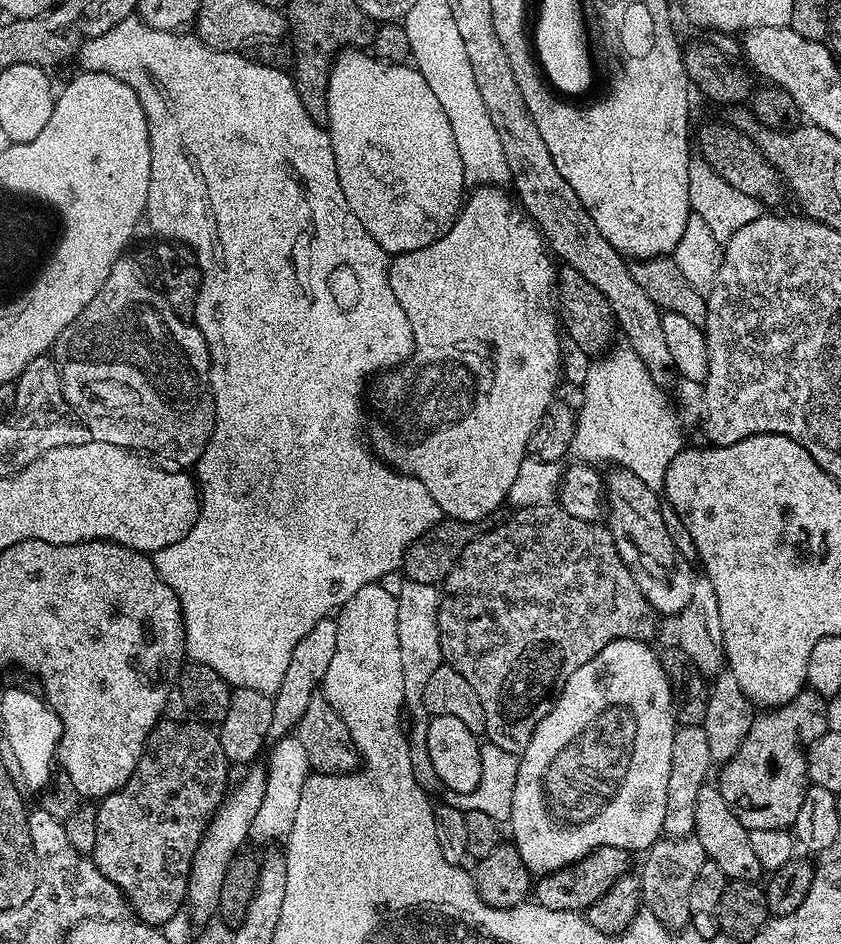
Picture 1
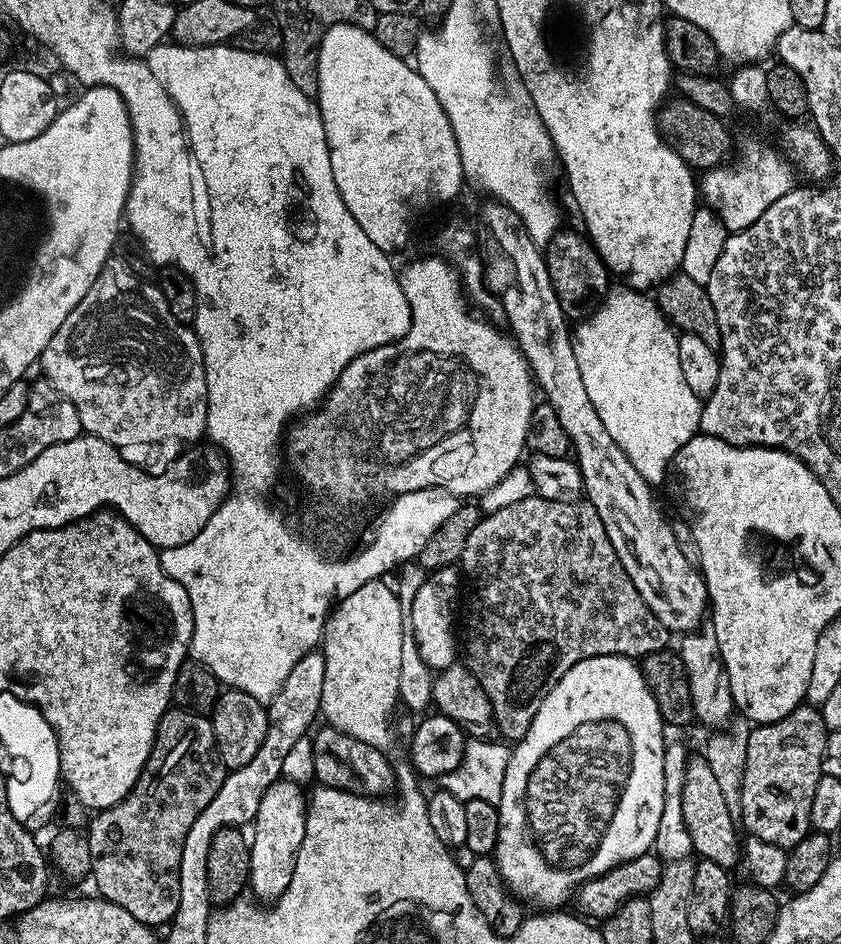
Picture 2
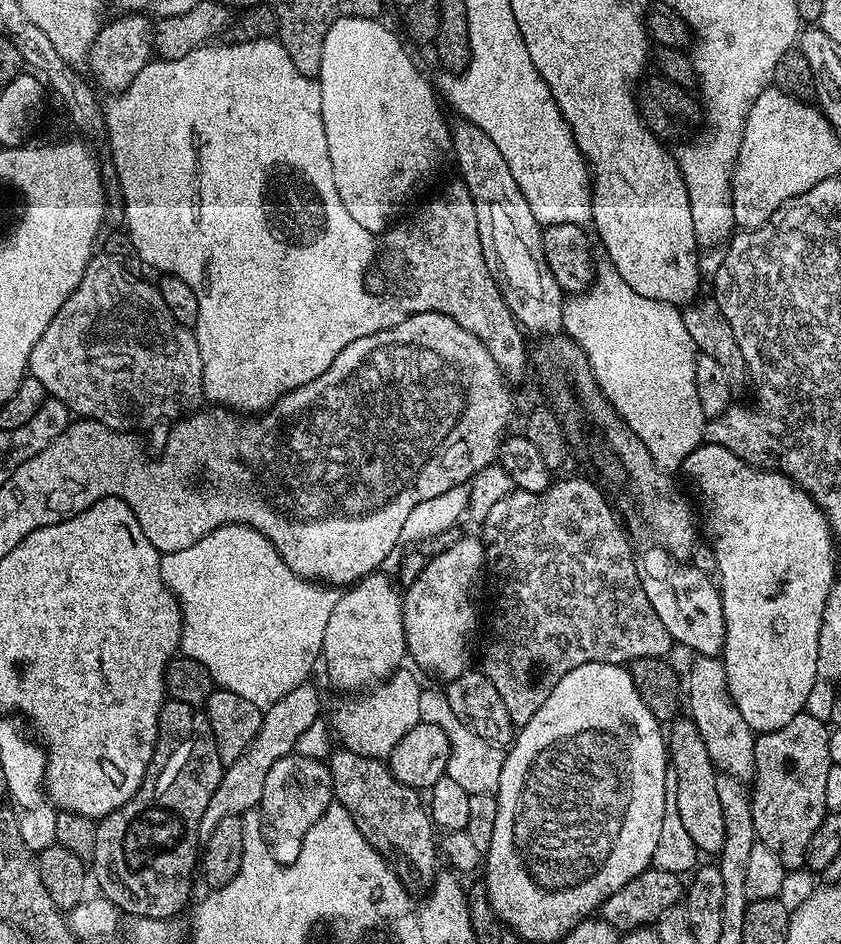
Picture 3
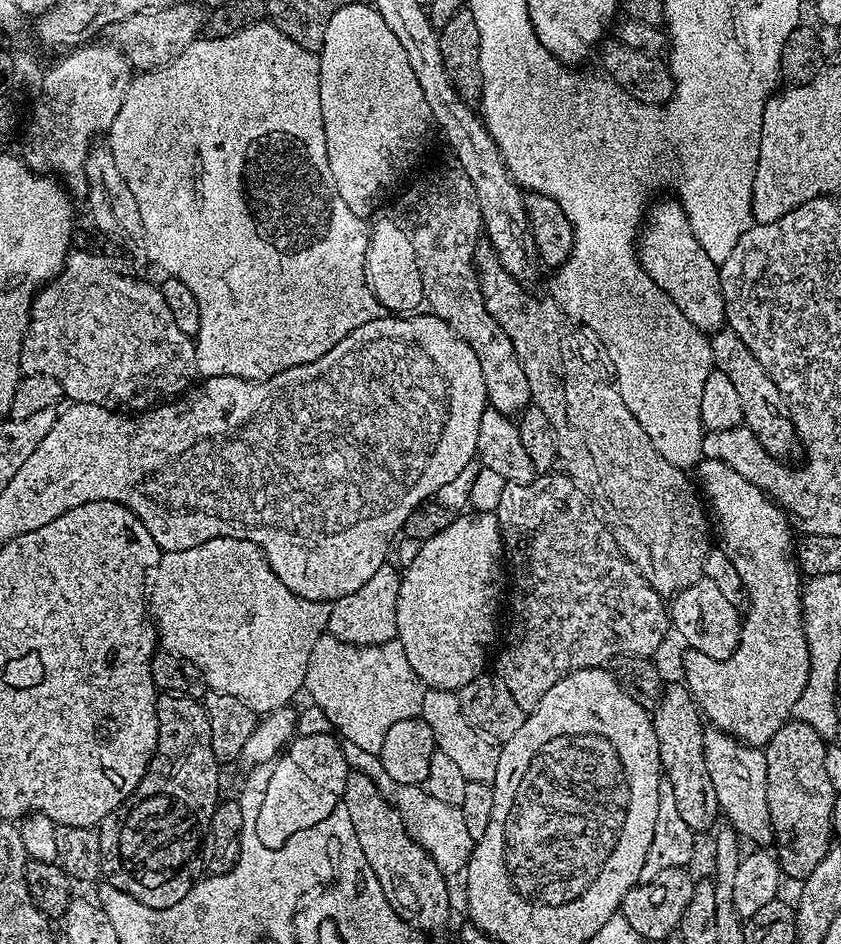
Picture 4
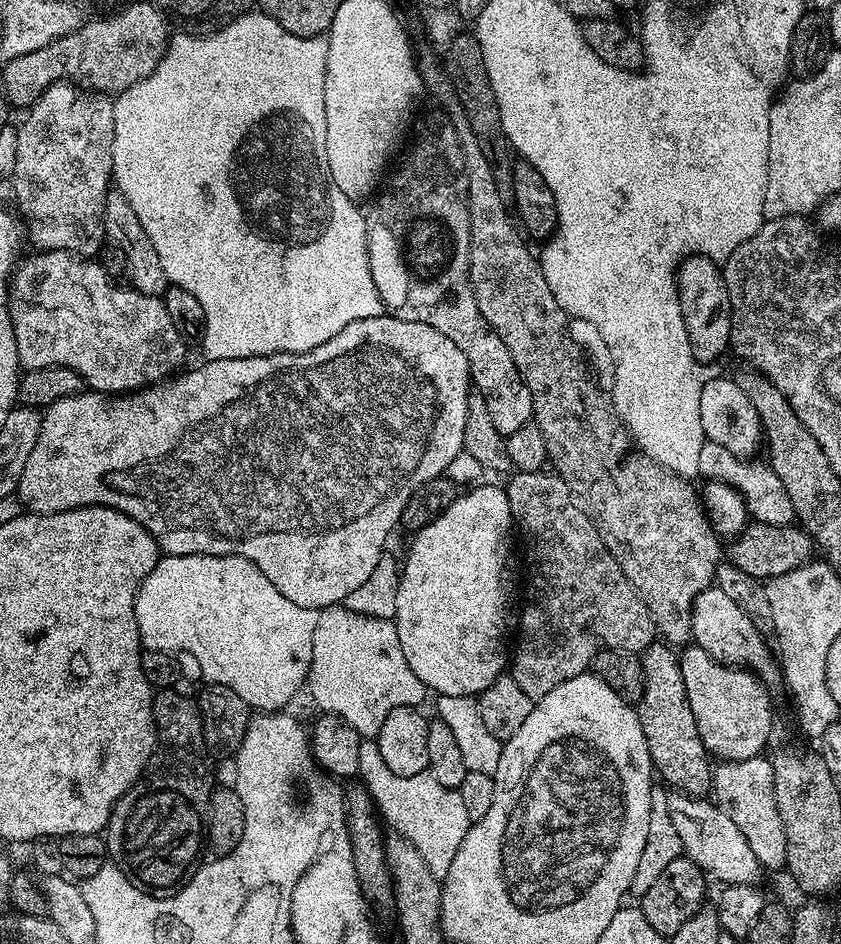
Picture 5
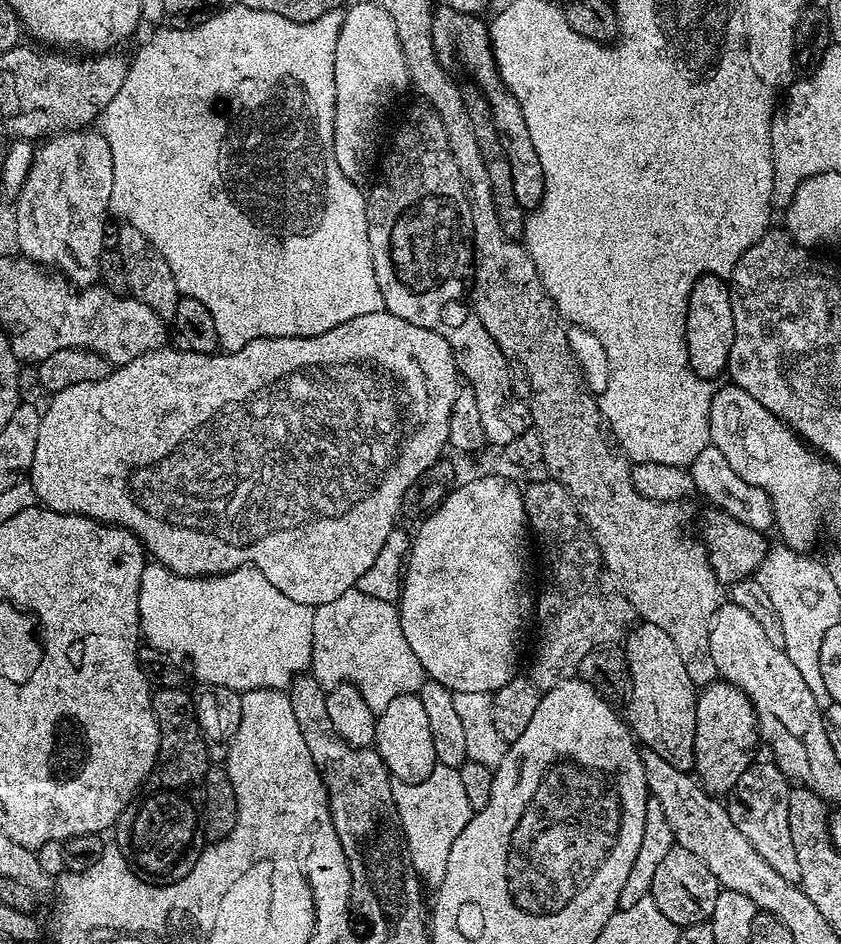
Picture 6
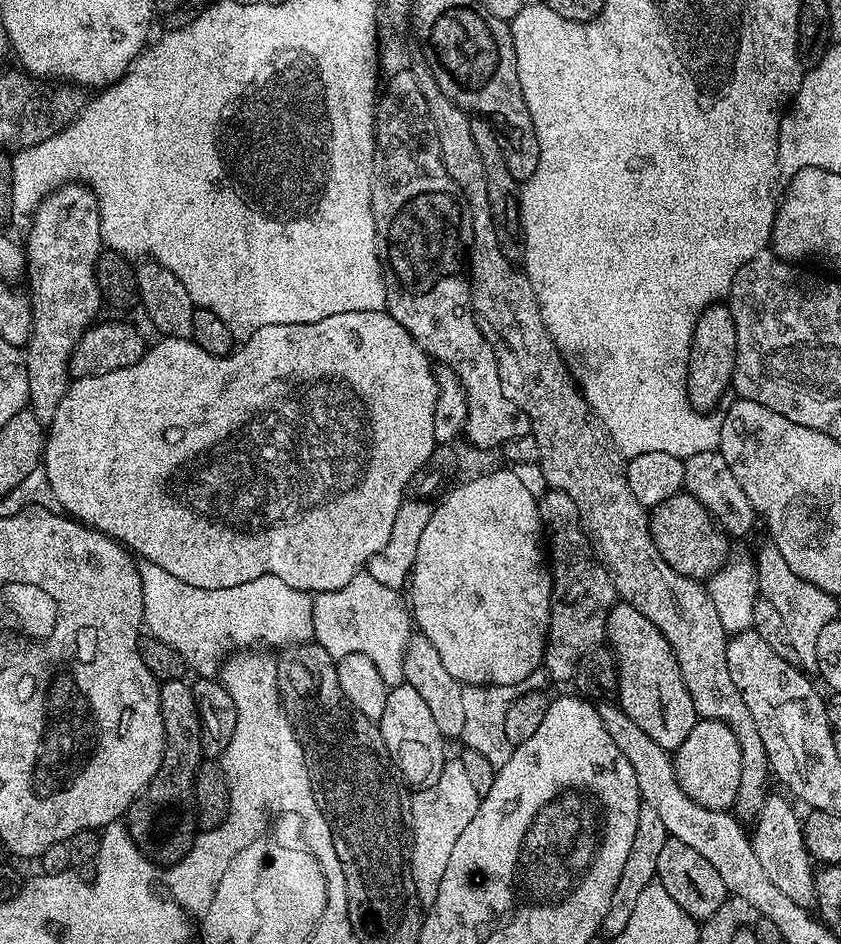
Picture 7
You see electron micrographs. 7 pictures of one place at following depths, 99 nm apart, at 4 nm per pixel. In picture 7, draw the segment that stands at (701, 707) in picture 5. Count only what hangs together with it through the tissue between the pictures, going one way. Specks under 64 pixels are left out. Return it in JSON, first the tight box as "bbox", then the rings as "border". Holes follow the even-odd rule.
{"bbox":[674,719,742,812],"border":[[[697,719],[686,742],[675,748],[674,763],[680,788],[691,800],[719,812],[735,805],[742,778],[742,756],[738,738],[730,726],[717,720]]]}

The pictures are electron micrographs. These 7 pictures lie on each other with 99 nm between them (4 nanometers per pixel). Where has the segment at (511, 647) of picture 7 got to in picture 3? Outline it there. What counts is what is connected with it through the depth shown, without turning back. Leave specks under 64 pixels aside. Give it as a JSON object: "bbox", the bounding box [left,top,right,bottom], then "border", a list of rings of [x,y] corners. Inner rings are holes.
{"bbox":[403,534,480,682],"border":[[[469,534],[444,548],[429,559],[425,568],[411,581],[403,593],[404,647],[410,660],[421,673],[441,676],[444,682],[458,678],[469,671],[468,659],[474,646],[467,639],[472,628],[472,611],[468,607],[467,587],[479,568],[480,548],[473,544]]]}

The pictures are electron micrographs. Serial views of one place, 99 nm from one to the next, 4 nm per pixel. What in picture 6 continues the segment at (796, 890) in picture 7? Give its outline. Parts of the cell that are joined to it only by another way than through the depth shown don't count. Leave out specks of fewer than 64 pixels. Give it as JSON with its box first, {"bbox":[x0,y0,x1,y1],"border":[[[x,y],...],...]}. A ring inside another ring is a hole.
{"bbox":[726,762,799,882],"border":[[[774,762],[768,764],[753,763],[738,778],[726,800],[726,807],[730,814],[730,822],[746,834],[746,842],[766,858],[766,863],[782,874],[782,878],[793,882],[799,881],[798,854],[794,851],[794,841],[790,839],[790,810],[788,809],[788,793],[790,781],[782,774],[782,770]]]}

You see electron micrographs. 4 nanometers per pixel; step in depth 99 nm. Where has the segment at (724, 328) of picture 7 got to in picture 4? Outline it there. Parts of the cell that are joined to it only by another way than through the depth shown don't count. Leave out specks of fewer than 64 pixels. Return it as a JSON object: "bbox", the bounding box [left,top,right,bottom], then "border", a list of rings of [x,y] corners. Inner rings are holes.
{"bbox":[638,199,726,334],"border":[[[657,199],[647,209],[646,223],[638,236],[638,259],[646,270],[648,277],[672,299],[674,306],[678,306],[678,310],[682,310],[682,314],[686,314],[688,321],[698,331],[711,334],[725,327],[726,324],[720,269],[717,261],[712,260],[710,254],[706,254],[706,250],[702,250],[702,246],[698,246],[698,238],[694,238],[694,234],[689,228],[688,219],[684,214],[684,207],[679,204],[677,199],[668,199],[672,200],[658,201],[659,199]]]}

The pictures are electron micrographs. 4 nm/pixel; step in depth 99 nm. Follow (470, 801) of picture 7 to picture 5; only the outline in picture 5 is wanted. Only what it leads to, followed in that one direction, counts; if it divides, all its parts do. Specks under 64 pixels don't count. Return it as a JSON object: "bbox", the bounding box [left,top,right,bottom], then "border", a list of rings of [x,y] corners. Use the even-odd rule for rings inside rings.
{"bbox":[358,738,470,882],"border":[[[372,738],[361,739],[358,746],[358,780],[371,796],[383,823],[389,829],[392,827],[391,831],[395,835],[411,842],[414,850],[422,854],[430,874],[442,882],[446,874],[450,874],[454,854],[458,854],[458,846],[462,846],[462,838],[466,838],[470,827],[466,806],[462,803],[459,791],[442,786],[429,774],[394,774],[386,766],[375,739]]]}

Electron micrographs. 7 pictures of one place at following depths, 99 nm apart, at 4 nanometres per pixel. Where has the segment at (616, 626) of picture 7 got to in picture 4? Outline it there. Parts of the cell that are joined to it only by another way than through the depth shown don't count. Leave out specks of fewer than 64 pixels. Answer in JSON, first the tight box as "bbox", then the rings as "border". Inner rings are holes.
{"bbox":[651,683,721,834],"border":[[[669,683],[660,694],[660,703],[656,705],[651,713],[654,734],[658,738],[658,754],[660,755],[660,767],[663,779],[674,786],[674,803],[678,805],[678,811],[682,813],[682,818],[686,826],[690,826],[693,832],[703,834],[708,827],[711,829],[717,823],[721,815],[718,806],[718,794],[714,794],[714,782],[710,782],[710,774],[706,770],[706,758],[704,757],[704,729],[705,721],[700,715],[699,708],[696,707],[695,700],[688,693],[687,687],[683,683]]]}

